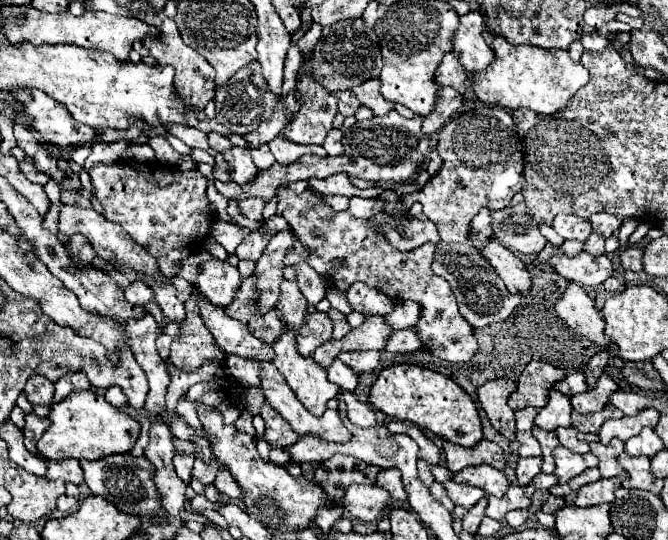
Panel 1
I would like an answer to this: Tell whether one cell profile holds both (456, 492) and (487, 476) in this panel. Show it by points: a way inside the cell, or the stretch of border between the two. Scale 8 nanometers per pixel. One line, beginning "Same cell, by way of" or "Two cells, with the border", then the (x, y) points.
Two cells, with the border (452, 479), (454, 482), (457, 482), (461, 485), (470, 485), (474, 486), (474, 488), (484, 489), (485, 493), (487, 493), (487, 496)

